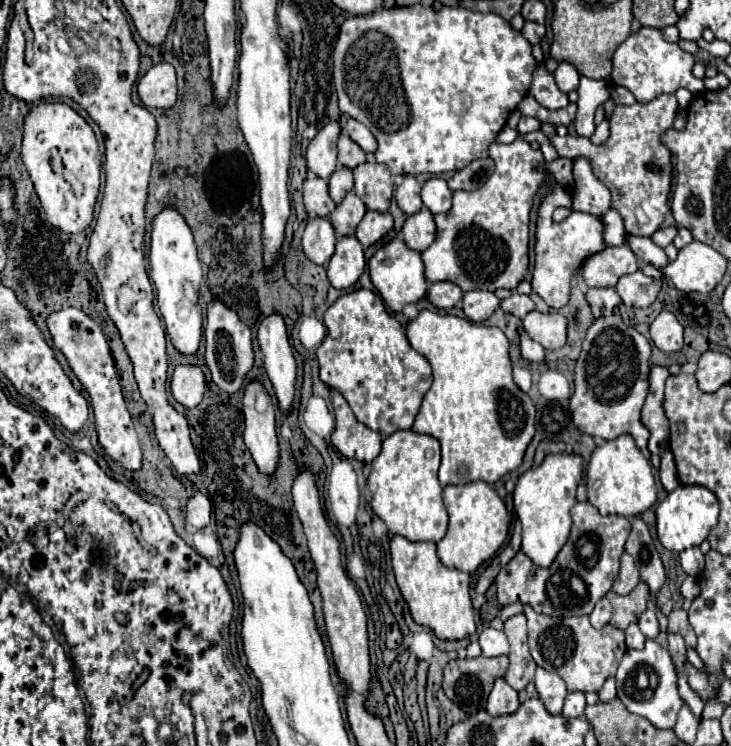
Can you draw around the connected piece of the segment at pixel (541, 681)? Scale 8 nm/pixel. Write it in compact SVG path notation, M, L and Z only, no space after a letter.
M538 668L534 682L536 682L536 690L538 690L540 700L544 702L546 710L550 714L560 714L562 706L564 706L564 698L568 694L564 680L554 672L546 672L544 668Z

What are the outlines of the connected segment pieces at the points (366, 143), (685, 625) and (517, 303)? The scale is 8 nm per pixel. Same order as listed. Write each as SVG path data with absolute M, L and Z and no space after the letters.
M348 118L346 120L346 132L350 134L350 138L364 150L364 152L374 152L376 150L376 138L372 136L372 132L360 124L358 120L354 118Z
M672 610L670 616L668 616L668 632L676 632L680 634L688 648L694 648L696 646L696 634L688 622L688 614L684 610Z
M512 292L512 296L506 298L506 300L502 300L500 306L502 306L504 312L514 314L514 316L518 316L519 319L523 319L528 312L534 310L532 298L526 296L526 294L518 294L518 292Z

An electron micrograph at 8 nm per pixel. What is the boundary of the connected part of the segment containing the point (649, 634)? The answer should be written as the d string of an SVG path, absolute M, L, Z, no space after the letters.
M648 608L648 610L640 616L638 626L640 626L640 630L642 630L642 634L644 634L646 638L656 638L656 636L658 636L658 620L656 620L654 608Z

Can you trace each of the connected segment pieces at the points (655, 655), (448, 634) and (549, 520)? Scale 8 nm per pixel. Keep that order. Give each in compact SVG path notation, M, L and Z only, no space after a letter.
M646 640L644 650L628 650L616 672L618 698L628 708L628 712L650 720L656 728L672 728L676 724L678 710L682 708L682 698L676 690L676 670L666 648L656 640Z
M392 536L390 554L398 588L416 624L430 628L440 640L462 640L476 634L474 608L470 602L470 574L446 568L436 556L434 542L410 542L404 536Z
M548 454L540 466L524 472L514 488L514 510L522 524L522 552L536 566L548 568L568 540L572 526L570 508L576 504L582 464L584 460L576 454Z

